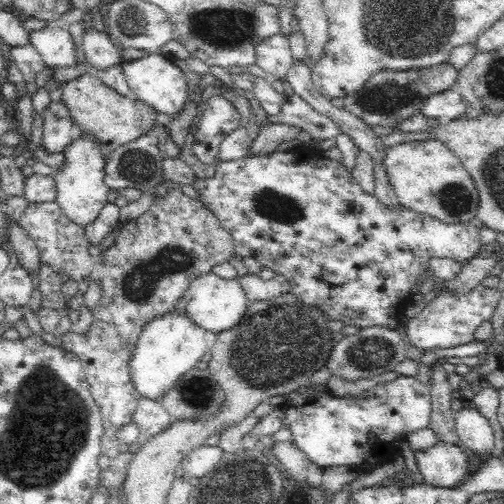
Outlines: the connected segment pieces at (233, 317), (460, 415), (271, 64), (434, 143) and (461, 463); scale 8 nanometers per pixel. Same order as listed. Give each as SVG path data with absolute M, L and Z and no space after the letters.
M212 272L195 278L183 296L186 299L186 314L190 320L204 331L210 331L216 335L238 324L248 306L248 298L238 277L220 278Z
M460 410L455 413L455 429L460 443L481 460L493 455L495 436L493 428L479 411Z
M278 34L261 40L257 47L255 63L268 73L268 77L284 80L292 66L288 34Z
M430 138L385 147L385 169L402 206L435 216L446 224L468 222L476 216L478 193L472 177L444 143Z
M438 441L434 446L415 452L424 482L442 488L459 485L473 471L463 448L451 442Z

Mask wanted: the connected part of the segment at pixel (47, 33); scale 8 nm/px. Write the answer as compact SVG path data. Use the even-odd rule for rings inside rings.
M45 27L30 33L31 44L40 53L46 67L75 66L77 46L70 31L62 28Z

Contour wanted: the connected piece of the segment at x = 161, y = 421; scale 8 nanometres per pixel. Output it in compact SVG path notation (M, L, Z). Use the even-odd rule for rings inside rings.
M144 397L138 400L136 411L131 418L131 422L138 425L140 434L149 439L162 432L173 421L160 401Z

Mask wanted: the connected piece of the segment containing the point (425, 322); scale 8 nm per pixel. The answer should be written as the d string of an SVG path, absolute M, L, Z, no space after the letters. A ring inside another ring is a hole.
M480 284L466 293L442 291L415 318L406 319L407 343L416 348L430 351L431 348L454 348L474 340L475 332L495 316L501 288L485 288Z

